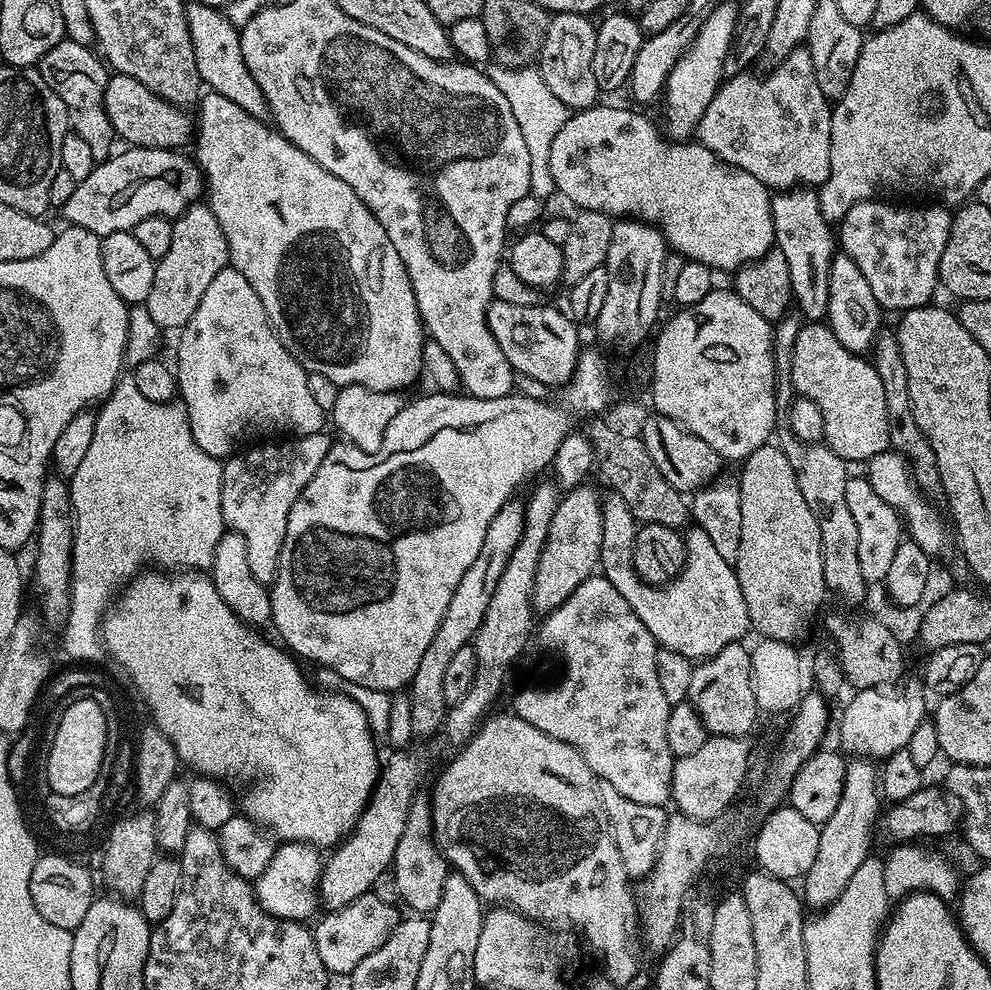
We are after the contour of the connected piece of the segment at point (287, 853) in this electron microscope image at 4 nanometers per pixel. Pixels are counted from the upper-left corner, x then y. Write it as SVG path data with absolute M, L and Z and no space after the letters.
M281 843L273 851L270 866L266 866L266 870L262 870L262 874L258 874L258 878L254 881L256 903L260 909L274 918L311 921L317 915L316 907L319 909L322 904L318 895L322 871L322 856L321 858L320 856L321 853L311 844Z

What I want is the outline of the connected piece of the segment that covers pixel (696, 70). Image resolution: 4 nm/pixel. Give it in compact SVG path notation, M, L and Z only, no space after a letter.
M721 2L705 20L700 24L698 34L694 38L694 42L682 54L682 58L668 72L668 80L664 83L664 91L662 93L662 101L666 104L664 112L664 120L668 123L666 132L673 141L684 142L695 133L698 122L702 118L702 114L706 114L706 106L710 104L714 98L714 94L719 90L722 81L725 79L724 63L728 57L728 53L732 50L732 39L736 33L736 14L738 8L734 3Z

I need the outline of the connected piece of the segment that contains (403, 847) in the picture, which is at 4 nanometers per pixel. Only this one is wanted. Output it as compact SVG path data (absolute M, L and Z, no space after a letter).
M416 794L409 806L409 814L405 820L396 853L390 867L390 876L396 879L396 892L404 899L403 907L416 914L430 914L442 899L442 886L446 886L446 878L450 865L439 848L432 830L432 802L427 795Z

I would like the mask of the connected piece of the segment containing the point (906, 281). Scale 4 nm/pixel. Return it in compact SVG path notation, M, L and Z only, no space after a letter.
M877 198L850 206L838 221L838 244L843 255L854 258L854 266L862 270L881 309L893 308L896 314L903 314L910 308L923 308L933 303L953 213L940 202L932 202L936 204L925 208L907 208L904 204L887 204L886 201Z

